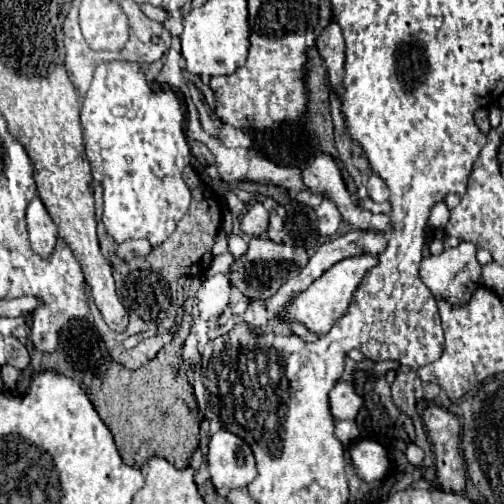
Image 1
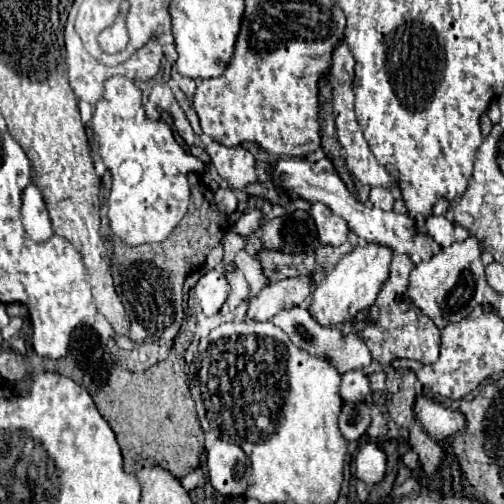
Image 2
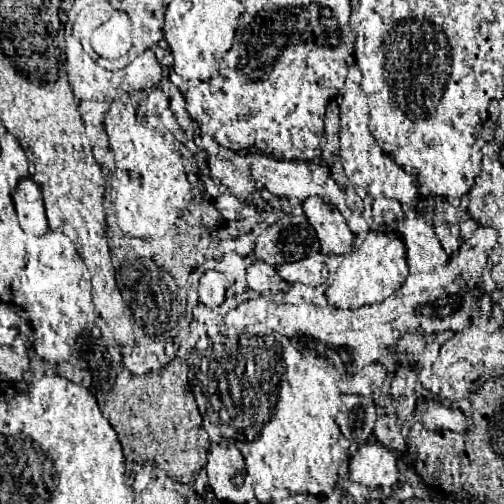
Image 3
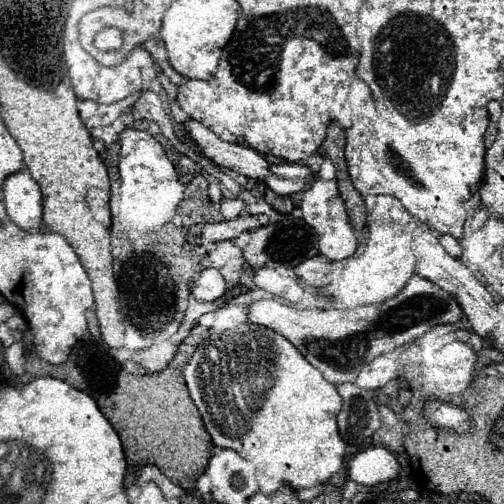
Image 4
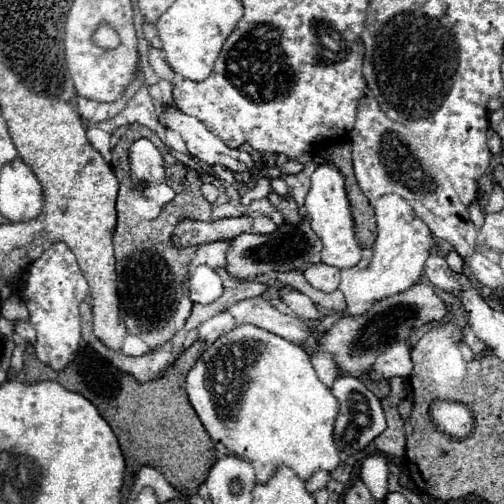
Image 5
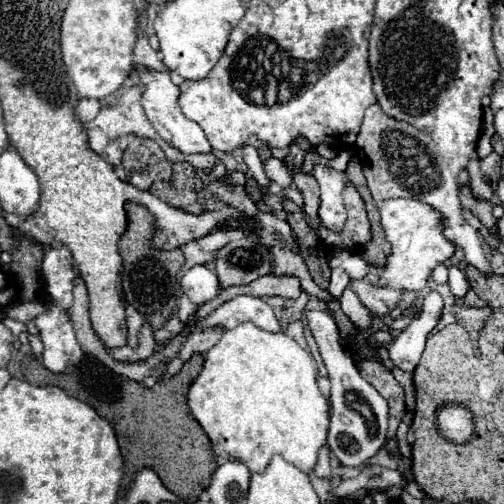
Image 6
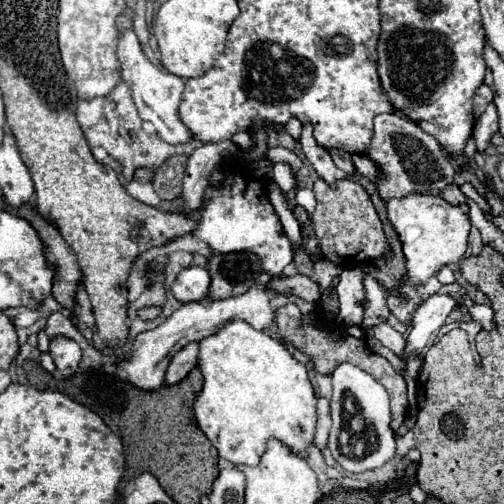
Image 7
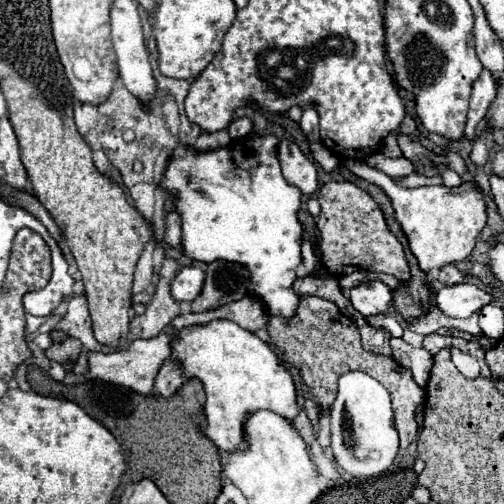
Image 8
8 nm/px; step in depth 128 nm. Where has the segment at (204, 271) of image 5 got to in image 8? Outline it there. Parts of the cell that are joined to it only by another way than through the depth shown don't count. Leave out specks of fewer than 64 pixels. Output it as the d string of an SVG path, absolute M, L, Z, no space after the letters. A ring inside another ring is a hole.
M198 266L180 268L172 280L172 298L176 302L192 302L204 284L204 272Z

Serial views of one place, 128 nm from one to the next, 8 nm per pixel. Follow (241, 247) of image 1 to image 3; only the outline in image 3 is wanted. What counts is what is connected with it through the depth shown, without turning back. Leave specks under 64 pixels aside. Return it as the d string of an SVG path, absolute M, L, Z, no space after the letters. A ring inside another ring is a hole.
M254 260L254 264L248 268L246 280L248 280L248 288L262 294L286 292L290 288L288 282L278 274L278 270L262 260Z

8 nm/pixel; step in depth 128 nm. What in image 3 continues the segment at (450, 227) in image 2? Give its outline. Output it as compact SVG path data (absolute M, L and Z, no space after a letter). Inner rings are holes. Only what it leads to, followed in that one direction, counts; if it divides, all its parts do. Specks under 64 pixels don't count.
M436 226L436 236L438 236L444 252L448 252L450 256L454 252L458 252L458 236L448 226Z

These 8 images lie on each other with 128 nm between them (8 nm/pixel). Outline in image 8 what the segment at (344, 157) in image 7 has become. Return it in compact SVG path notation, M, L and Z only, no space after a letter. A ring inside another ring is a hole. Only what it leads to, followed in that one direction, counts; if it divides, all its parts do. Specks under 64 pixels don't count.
M348 160L346 166L350 172L380 186L390 196L392 206L396 210L396 220L400 222L404 234L408 236L410 250L418 258L418 264L424 272L432 268L442 268L444 264L452 264L470 256L488 220L486 200L474 182L462 182L460 186L454 188L448 186L402 188L384 172L370 168L358 160Z

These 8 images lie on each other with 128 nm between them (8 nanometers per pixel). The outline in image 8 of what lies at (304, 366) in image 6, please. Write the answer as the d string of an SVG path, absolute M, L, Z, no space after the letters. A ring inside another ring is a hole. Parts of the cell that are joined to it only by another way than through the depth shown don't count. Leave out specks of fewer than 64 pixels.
M212 320L200 326L186 326L174 334L170 358L180 364L186 380L198 378L206 390L206 436L220 450L246 448L242 424L256 410L272 410L288 420L298 414L296 388L290 368L252 332L232 320Z

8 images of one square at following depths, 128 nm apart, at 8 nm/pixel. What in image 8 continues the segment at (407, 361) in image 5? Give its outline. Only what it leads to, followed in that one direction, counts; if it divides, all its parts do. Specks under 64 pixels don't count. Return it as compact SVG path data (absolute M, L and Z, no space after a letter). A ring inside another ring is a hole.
M474 284L444 286L440 292L436 292L436 306L452 318L470 318L474 312L480 312L492 302L494 294Z

